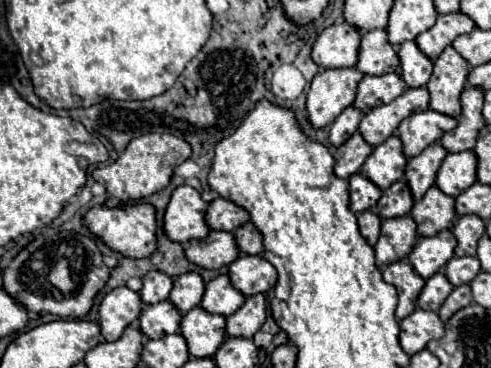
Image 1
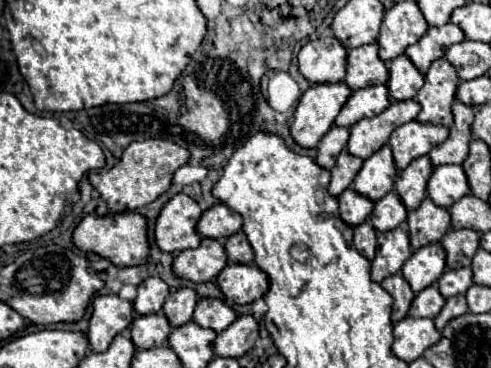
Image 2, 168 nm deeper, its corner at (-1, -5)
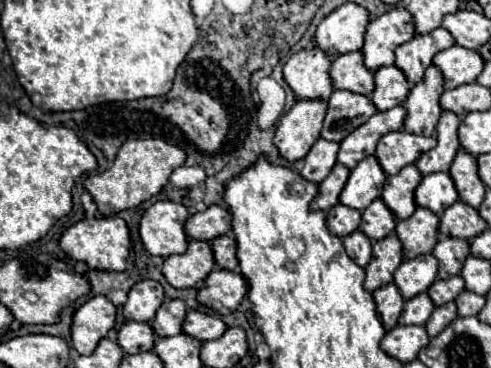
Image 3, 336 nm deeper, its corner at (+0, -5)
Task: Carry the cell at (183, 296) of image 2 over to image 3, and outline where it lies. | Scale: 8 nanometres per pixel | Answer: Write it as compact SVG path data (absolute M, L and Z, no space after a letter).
M166 299L154 321L152 321L152 329L156 331L156 335L160 337L170 337L170 335L178 335L182 331L182 321L186 317L186 303L182 299Z

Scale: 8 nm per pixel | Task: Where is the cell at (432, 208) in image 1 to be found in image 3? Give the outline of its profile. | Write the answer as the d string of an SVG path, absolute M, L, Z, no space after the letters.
M418 207L408 219L396 223L396 233L404 247L404 257L412 259L422 253L430 253L438 243L440 219L426 207Z

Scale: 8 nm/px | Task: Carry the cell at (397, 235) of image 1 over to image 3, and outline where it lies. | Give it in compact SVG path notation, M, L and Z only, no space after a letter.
M390 233L388 237L374 241L372 261L366 267L364 289L376 291L378 287L388 285L400 263L402 263L402 243L396 233Z

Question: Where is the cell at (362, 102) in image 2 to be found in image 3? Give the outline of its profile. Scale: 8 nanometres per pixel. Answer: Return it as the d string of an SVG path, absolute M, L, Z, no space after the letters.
M334 91L328 99L328 113L320 137L340 143L358 125L366 123L376 111L378 109L366 95L350 91Z

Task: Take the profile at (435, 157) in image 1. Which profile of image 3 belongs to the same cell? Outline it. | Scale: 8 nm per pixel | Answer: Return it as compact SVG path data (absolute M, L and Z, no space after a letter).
M406 165L400 173L390 175L384 183L382 201L396 215L396 219L406 219L416 211L414 191L422 181L422 173L416 165Z

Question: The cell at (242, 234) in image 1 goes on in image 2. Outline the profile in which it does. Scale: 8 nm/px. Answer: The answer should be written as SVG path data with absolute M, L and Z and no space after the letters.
M243 231L231 235L225 239L225 253L229 257L229 261L233 263L243 263L243 265L251 265L255 255L253 255L253 249L245 237Z

